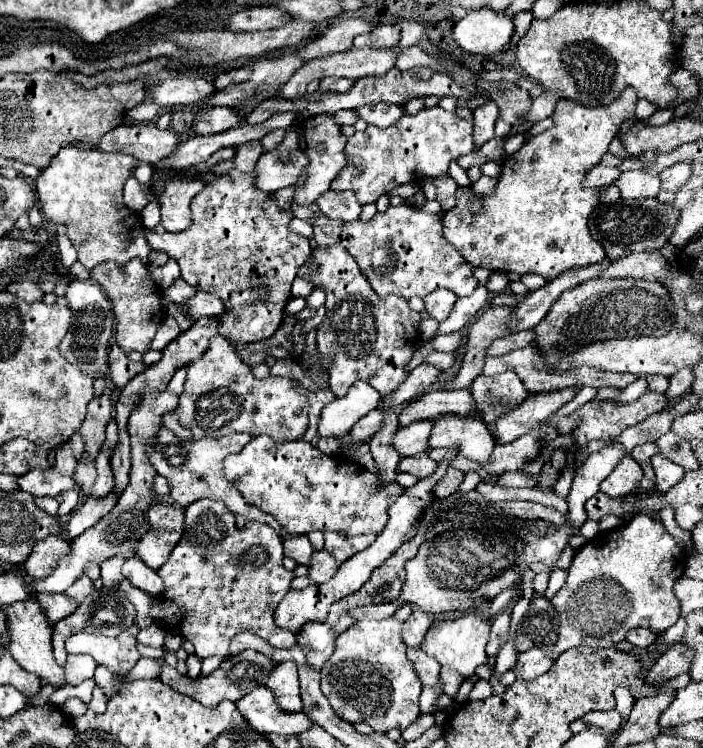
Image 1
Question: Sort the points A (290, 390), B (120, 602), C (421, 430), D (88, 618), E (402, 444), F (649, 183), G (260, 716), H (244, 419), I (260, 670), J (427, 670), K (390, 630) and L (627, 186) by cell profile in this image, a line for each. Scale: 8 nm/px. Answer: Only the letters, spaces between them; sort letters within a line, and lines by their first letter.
A H
B D
C E
F L
G
I
J
K

